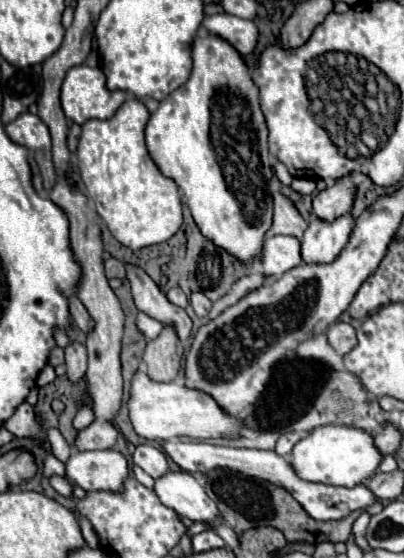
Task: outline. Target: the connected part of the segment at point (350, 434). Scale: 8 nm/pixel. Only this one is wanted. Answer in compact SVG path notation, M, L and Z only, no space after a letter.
M322 425L294 445L290 463L292 463L292 469L306 481L356 487L372 479L382 459L384 455L374 445L374 437L368 431L346 427L346 425Z

